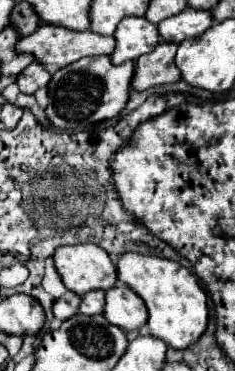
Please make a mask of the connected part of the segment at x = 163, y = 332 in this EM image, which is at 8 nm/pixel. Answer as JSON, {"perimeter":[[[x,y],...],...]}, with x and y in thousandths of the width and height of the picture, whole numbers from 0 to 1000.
{"perimeter":[[[536,682],[502,693],[502,752],[528,757],[570,790],[587,790],[630,827],[630,892],[638,903],[706,919],[732,941],[800,941],[843,925],[885,881],[885,801],[843,752],[757,709],[630,693],[587,682]]]}

